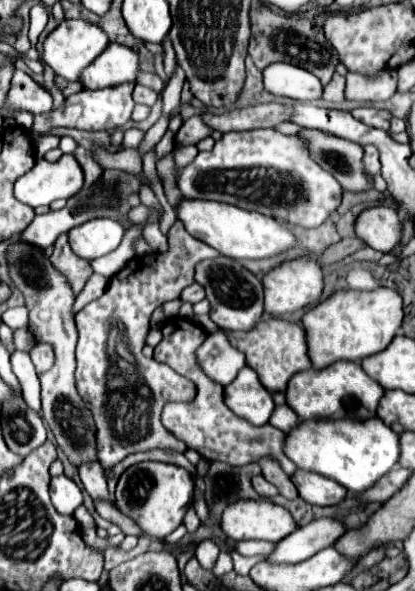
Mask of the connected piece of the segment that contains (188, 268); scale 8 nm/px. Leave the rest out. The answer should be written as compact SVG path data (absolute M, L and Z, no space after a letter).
M176 220L176 224L170 228L168 244L170 244L170 248L164 254L152 252L146 256L134 256L126 264L126 268L122 268L116 276L110 278L106 292L76 314L76 326L78 326L78 334L80 334L78 346L76 346L76 362L78 362L76 386L78 386L78 394L82 396L82 400L86 402L86 406L90 408L90 412L94 416L98 462L106 470L116 466L128 454L146 452L152 448L186 452L186 444L182 444L182 440L178 440L176 436L170 436L170 432L166 432L166 428L162 426L160 412L162 412L164 404L168 404L168 402L192 400L196 388L190 380L178 376L178 372L174 372L168 364L162 364L154 358L146 358L142 348L146 344L146 336L150 330L150 314L164 302L180 298L182 290L188 284L194 284L194 268L198 262L220 256L220 254L214 248L210 248L208 244L204 244L202 240L190 236L180 220Z

